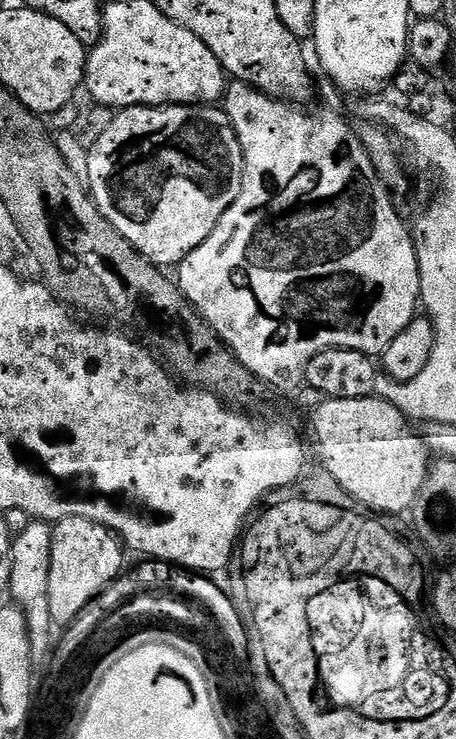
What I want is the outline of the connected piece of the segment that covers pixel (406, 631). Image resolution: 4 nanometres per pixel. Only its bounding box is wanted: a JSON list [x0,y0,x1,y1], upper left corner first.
[310,575,429,722]

